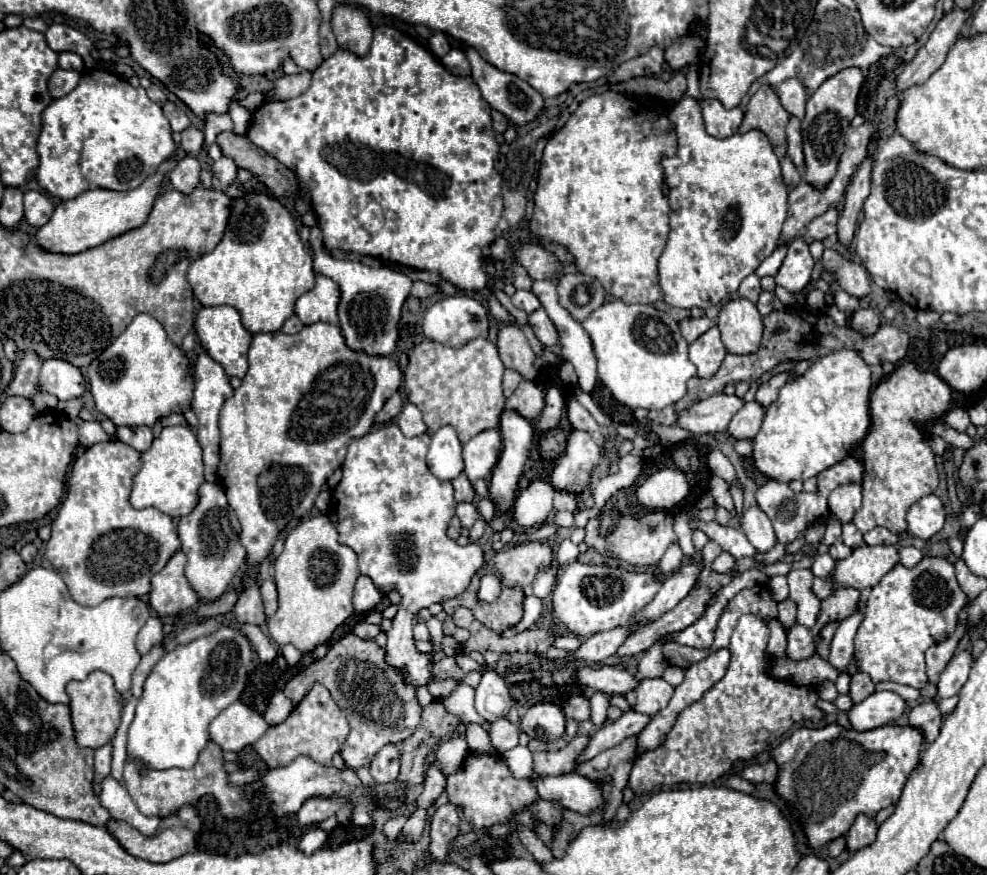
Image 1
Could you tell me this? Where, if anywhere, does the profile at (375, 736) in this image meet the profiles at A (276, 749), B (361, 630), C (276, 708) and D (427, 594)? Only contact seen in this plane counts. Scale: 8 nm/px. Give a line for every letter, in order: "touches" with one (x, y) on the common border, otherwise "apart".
A: touches (324, 686)
B: touches (361, 637)
C: touches (288, 697)
D: touches (396, 670)

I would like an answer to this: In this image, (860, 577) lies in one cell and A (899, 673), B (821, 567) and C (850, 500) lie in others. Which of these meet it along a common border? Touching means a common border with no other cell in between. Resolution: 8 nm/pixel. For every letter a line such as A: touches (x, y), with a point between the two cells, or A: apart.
A: touches (882, 577)
B: touches (833, 570)
C: apart

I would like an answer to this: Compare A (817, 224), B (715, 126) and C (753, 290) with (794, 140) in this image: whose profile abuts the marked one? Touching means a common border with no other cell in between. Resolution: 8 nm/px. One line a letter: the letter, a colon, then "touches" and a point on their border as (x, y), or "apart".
A: apart
B: apart
C: apart

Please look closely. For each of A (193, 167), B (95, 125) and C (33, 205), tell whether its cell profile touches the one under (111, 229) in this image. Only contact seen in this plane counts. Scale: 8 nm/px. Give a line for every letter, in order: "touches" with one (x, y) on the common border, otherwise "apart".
A: touches (172, 171)
B: touches (121, 190)
C: touches (49, 218)

